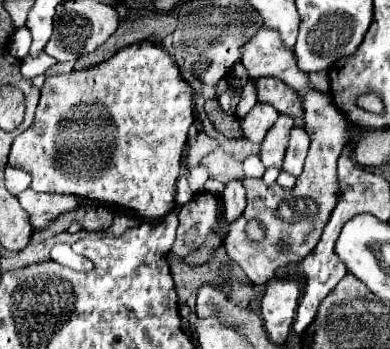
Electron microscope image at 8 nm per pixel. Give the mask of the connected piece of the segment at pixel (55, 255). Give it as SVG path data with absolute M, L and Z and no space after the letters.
M67 244L55 245L50 252L50 256L55 262L75 271L87 272L94 267L92 261L76 254Z

